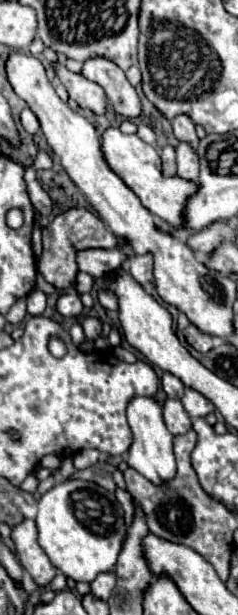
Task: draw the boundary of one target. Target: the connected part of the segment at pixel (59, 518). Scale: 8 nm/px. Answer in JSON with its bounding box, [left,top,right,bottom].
[38,479,126,583]

